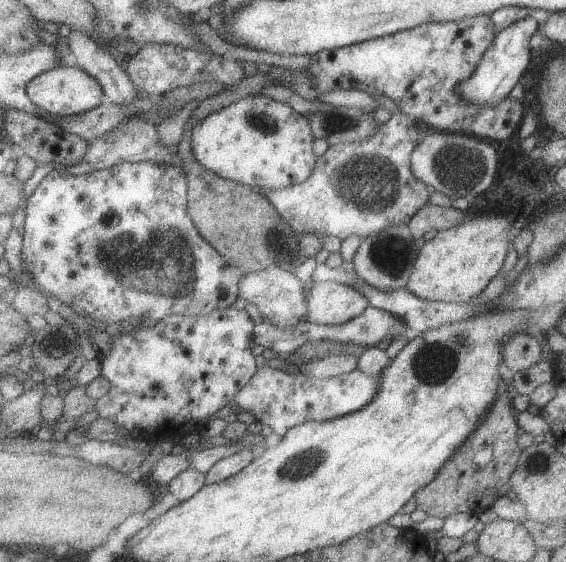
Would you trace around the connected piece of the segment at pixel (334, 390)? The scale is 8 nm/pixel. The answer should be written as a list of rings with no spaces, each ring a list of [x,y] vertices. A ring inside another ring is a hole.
[[[261,366],[257,375],[237,394],[236,403],[242,409],[251,412],[256,421],[268,425],[281,440],[294,427],[308,421],[326,422],[335,417],[342,418],[352,414],[358,408],[368,406],[376,390],[381,387],[381,372],[378,376],[364,376],[359,372],[347,377],[333,377],[327,380],[298,374],[291,376],[283,370]]]

